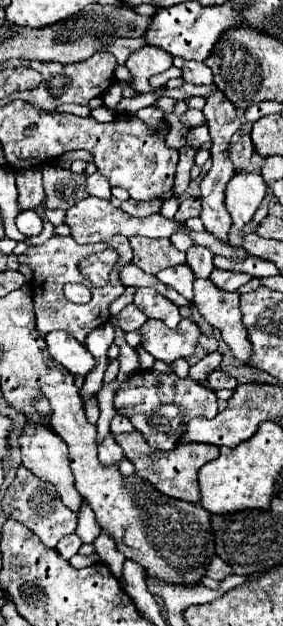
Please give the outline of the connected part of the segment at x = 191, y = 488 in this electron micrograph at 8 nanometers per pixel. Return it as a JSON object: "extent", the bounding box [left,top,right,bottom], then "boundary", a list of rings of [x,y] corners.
{"extent":[114,432,218,502],"boundary":[[[130,432],[130,434],[114,434],[114,440],[120,444],[120,448],[124,450],[124,456],[134,464],[136,468],[136,476],[140,476],[142,480],[150,482],[158,492],[170,496],[170,498],[178,498],[178,500],[186,500],[186,502],[200,502],[200,486],[198,486],[198,470],[214,460],[218,456],[218,446],[212,444],[178,444],[178,448],[170,450],[170,452],[158,452],[154,448],[150,448],[144,440],[144,436],[140,432]]]}

